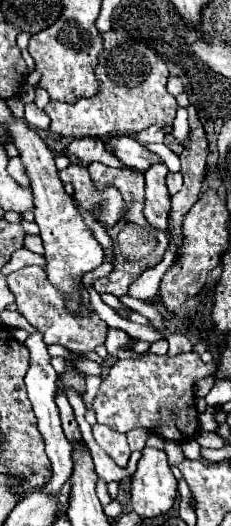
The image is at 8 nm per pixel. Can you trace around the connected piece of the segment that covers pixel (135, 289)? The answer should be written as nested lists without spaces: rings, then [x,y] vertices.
[[[170,240],[170,246],[162,258],[162,262],[146,272],[142,272],[142,276],[138,280],[134,280],[134,284],[130,284],[128,288],[128,294],[132,298],[138,298],[138,300],[146,300],[146,298],[152,298],[156,292],[158,292],[158,286],[160,286],[160,280],[162,276],[166,274],[166,270],[174,264],[174,242]]]

